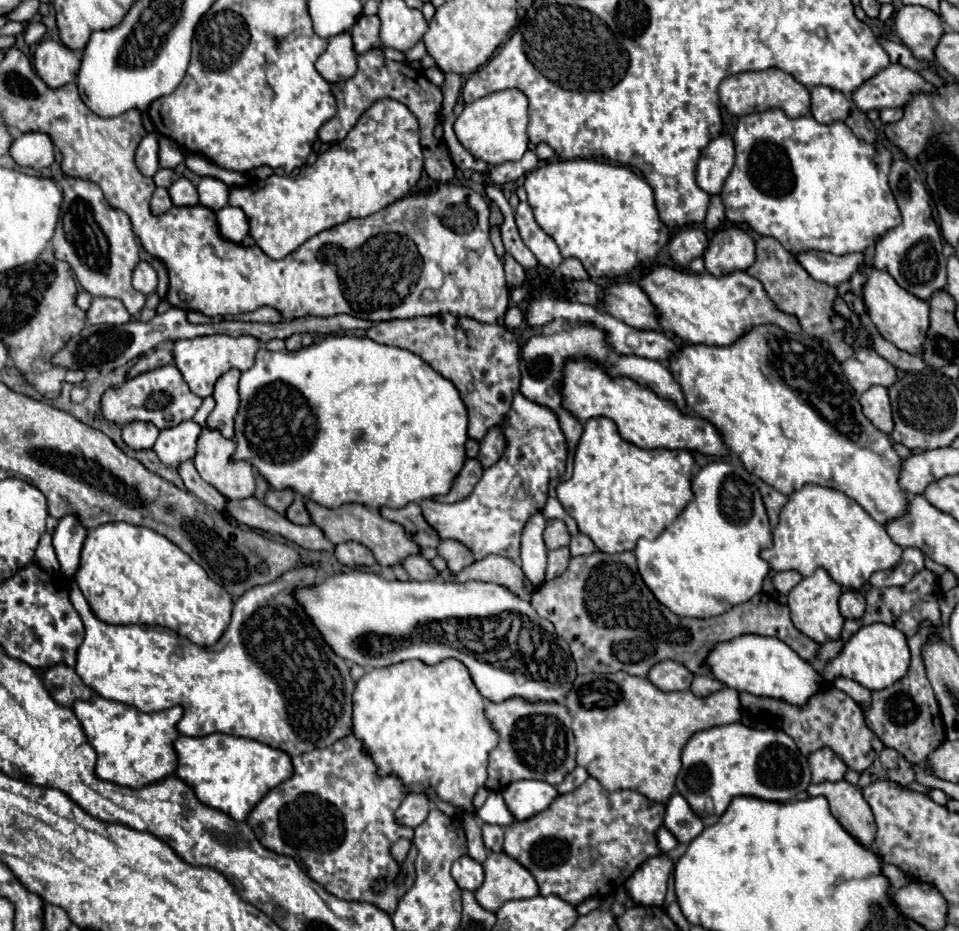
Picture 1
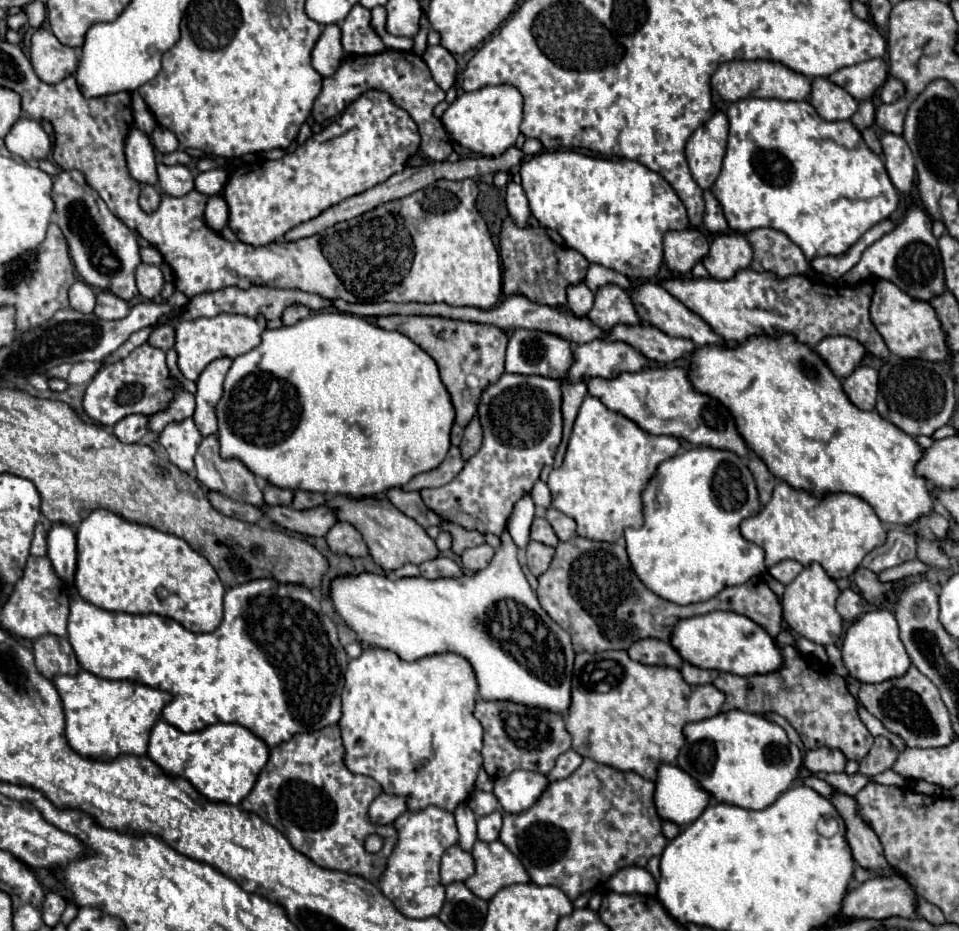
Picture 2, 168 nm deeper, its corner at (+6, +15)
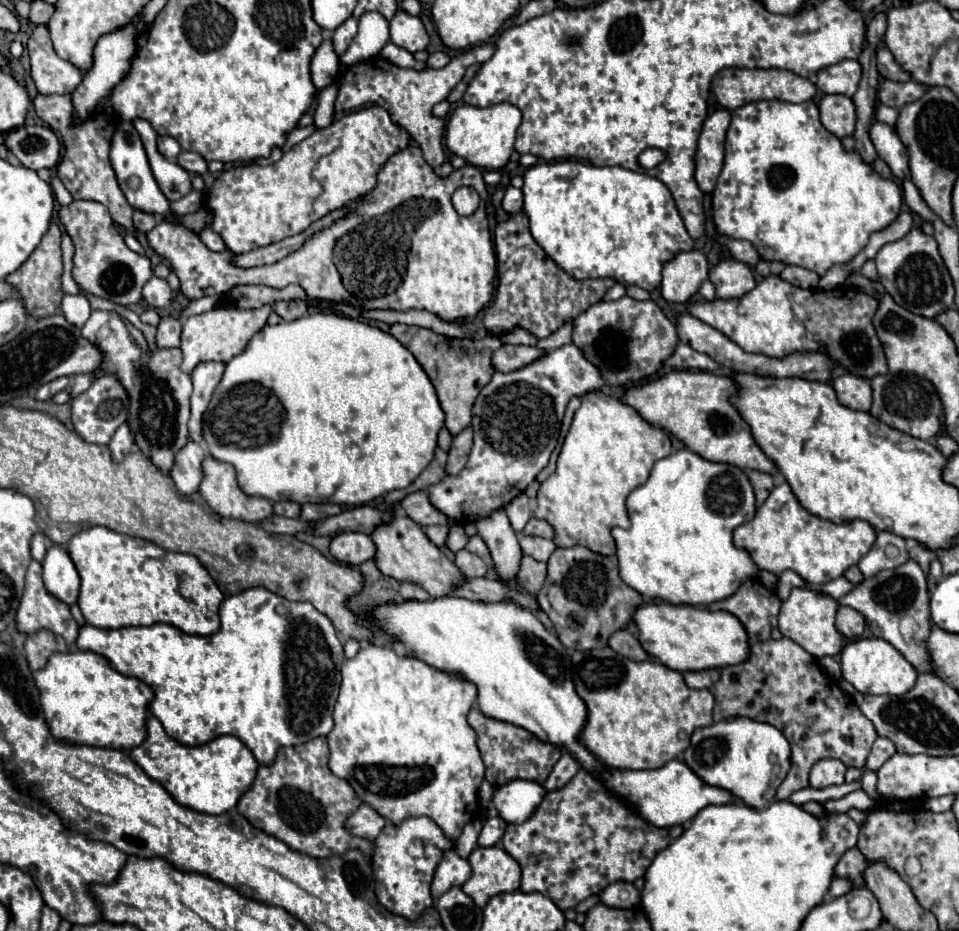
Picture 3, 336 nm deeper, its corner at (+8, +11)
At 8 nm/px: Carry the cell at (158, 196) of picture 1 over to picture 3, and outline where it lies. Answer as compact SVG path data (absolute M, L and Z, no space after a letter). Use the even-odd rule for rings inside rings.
M134 210L134 226L138 232L148 232L156 226L158 218L154 214L148 214L144 210Z

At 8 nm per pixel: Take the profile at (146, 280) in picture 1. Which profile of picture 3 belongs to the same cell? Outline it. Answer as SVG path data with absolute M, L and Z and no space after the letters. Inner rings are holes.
M152 276L148 280L148 284L144 284L144 288L142 288L142 298L152 308L166 308L172 302L170 294L172 294L172 290L170 290L168 282L162 278L156 278L156 276Z

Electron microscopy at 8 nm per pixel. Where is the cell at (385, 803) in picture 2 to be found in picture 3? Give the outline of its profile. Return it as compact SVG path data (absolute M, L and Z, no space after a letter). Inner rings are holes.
M360 804L360 808L346 820L348 830L354 836L366 838L366 840L376 840L376 836L382 832L386 820L368 804Z

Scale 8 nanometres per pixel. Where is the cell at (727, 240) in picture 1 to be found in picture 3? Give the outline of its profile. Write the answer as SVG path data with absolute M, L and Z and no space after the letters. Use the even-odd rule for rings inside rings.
M732 256L722 258L714 268L710 268L708 278L714 284L718 298L740 298L756 286L752 268Z

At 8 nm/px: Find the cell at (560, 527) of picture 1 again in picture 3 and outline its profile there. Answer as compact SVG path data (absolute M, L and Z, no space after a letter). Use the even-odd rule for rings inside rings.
M520 534L518 542L520 542L524 554L528 554L528 556L532 556L536 560L542 560L542 562L546 562L550 558L550 554L556 550L556 544L552 540L546 540L546 538L540 538L540 536Z

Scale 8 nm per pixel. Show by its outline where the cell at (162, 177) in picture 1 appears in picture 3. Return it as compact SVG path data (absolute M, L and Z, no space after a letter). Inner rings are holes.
M180 152L180 156L176 158L176 162L184 170L188 170L190 174L204 174L208 170L206 160L200 154L196 154L196 152Z

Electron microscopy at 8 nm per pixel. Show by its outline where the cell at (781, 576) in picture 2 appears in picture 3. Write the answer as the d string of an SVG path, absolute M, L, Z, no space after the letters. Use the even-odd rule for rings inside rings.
M786 570L786 572L782 572L782 574L778 576L778 596L780 596L782 600L786 600L788 594L790 594L790 590L796 588L796 586L806 586L806 582L804 582L796 572Z

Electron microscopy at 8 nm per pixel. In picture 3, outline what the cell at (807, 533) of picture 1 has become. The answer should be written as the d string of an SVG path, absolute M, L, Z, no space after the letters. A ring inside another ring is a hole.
M788 482L776 486L768 500L756 510L754 520L734 530L734 544L750 552L760 570L780 574L782 570L798 572L810 586L822 586L842 576L850 566L876 542L876 530L866 520L852 520L846 524L834 524L804 510L794 498Z

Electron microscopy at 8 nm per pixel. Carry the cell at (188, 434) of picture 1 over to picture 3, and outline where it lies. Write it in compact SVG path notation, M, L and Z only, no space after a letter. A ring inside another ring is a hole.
M188 440L188 444L184 448L180 448L180 452L176 452L170 476L176 484L176 488L184 496L198 490L198 486L202 482L200 464L204 458L206 458L206 452L198 444L194 444L192 440Z

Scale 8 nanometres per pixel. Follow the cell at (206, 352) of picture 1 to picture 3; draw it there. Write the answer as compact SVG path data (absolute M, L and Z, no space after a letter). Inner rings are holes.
M262 306L262 308L256 308L256 310L214 308L214 310L204 312L204 314L190 316L182 324L180 350L182 350L184 358L182 358L180 370L190 374L200 362L208 362L208 360L216 360L216 362L226 364L228 360L232 360L234 356L244 352L244 348L248 346L248 340L252 340L252 336L256 332L260 332L260 328L266 326L270 312L272 312L272 306Z

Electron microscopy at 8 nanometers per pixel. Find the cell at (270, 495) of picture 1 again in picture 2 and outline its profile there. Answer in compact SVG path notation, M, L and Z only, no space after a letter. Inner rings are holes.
M270 484L264 488L264 500L268 506L290 506L292 498L294 498L292 490L282 490Z

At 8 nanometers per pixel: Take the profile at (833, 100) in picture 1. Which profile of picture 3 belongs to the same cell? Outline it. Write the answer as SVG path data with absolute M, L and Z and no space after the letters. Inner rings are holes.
M826 94L820 100L818 108L820 108L820 120L828 132L832 132L838 138L854 134L856 112L854 102L848 96Z

